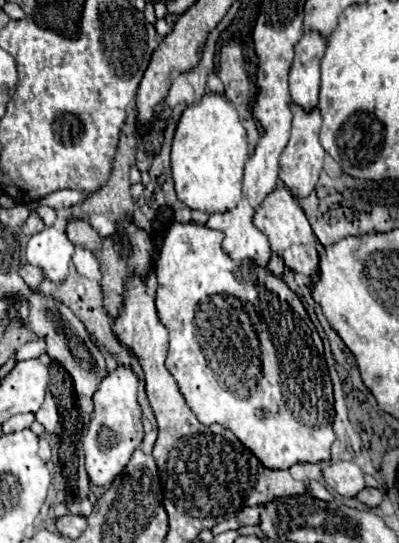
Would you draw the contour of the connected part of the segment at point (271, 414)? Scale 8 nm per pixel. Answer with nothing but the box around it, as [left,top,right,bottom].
[156,223,336,469]

